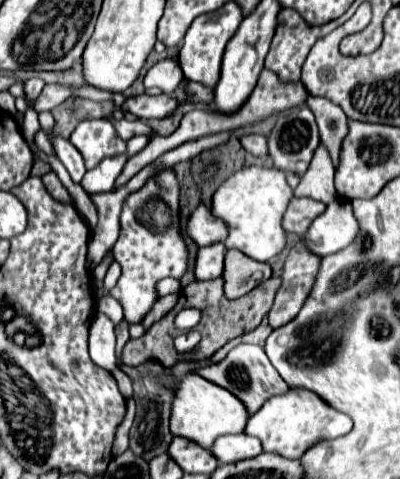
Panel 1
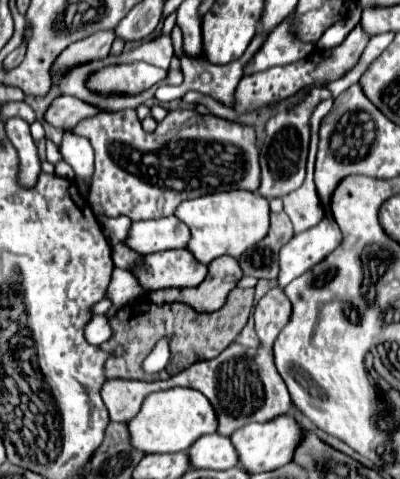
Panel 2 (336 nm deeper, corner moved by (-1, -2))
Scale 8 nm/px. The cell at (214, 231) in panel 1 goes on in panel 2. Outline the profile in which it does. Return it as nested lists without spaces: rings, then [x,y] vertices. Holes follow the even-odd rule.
[[[174,216],[160,220],[132,222],[124,244],[138,254],[152,254],[170,248],[184,248],[188,242],[188,228]]]

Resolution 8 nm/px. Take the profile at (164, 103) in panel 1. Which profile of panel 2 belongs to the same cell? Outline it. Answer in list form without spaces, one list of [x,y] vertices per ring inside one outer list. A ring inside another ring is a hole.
[[[58,96],[48,110],[44,112],[44,120],[54,126],[54,128],[62,128],[62,130],[70,130],[72,126],[76,126],[80,120],[90,118],[94,114],[98,114],[100,110],[96,110],[94,106],[72,98],[72,96]]]

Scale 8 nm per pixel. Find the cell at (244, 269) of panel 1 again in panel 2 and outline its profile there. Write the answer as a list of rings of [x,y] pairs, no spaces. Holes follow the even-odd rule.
[[[220,256],[208,264],[208,274],[200,286],[182,288],[182,290],[156,290],[148,294],[148,300],[154,304],[184,302],[196,312],[212,312],[224,306],[230,290],[236,288],[236,282],[242,278],[242,268],[232,256]]]

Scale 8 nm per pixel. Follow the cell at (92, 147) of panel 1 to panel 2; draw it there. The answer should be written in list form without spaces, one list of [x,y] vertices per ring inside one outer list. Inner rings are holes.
[[[136,110],[120,112],[100,112],[86,122],[78,122],[72,132],[90,140],[96,152],[96,176],[90,186],[88,202],[96,214],[104,216],[128,216],[134,220],[150,220],[172,216],[176,206],[184,200],[192,200],[212,192],[228,190],[252,190],[260,188],[260,166],[258,166],[258,148],[256,132],[252,126],[230,122],[218,116],[202,116],[196,110],[172,110],[158,124],[158,128],[148,134],[142,132]]]

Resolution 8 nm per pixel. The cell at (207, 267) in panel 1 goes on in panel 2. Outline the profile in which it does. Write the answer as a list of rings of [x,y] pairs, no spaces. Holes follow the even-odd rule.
[[[164,250],[142,256],[142,260],[132,268],[134,278],[146,290],[164,288],[184,288],[198,286],[206,278],[206,266],[196,262],[188,250]]]

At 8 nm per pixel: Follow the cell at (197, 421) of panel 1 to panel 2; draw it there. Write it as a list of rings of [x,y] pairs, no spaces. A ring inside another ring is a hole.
[[[168,388],[164,392],[150,394],[142,402],[140,412],[128,420],[126,426],[130,444],[144,454],[182,452],[188,450],[196,438],[216,432],[216,414],[202,392],[192,388]]]

